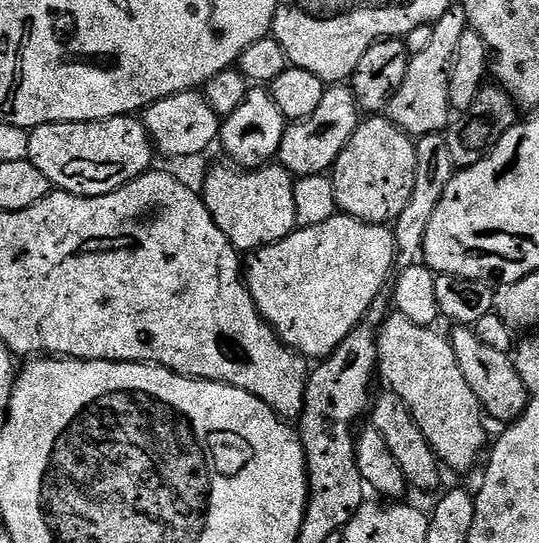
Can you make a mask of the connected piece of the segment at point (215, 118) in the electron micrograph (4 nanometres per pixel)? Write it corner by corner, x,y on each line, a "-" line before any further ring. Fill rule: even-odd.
198,89
181,91
156,101
146,108
144,122
155,152
170,159
190,159
193,155
202,155
220,139
220,117

